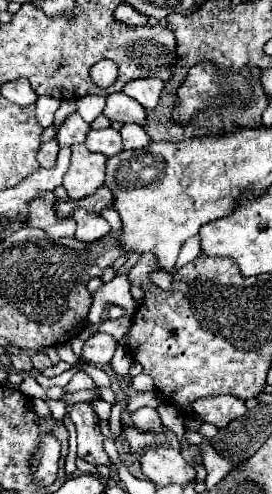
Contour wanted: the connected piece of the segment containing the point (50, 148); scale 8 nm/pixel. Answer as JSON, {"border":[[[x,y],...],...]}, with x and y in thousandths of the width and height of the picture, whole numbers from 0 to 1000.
{"border":[[[195,279],[188,287],[173,291],[151,291],[143,308],[136,308],[136,324],[158,340],[195,340],[202,336],[202,324],[210,324],[210,308],[217,308],[217,291],[210,291],[210,279]]]}

